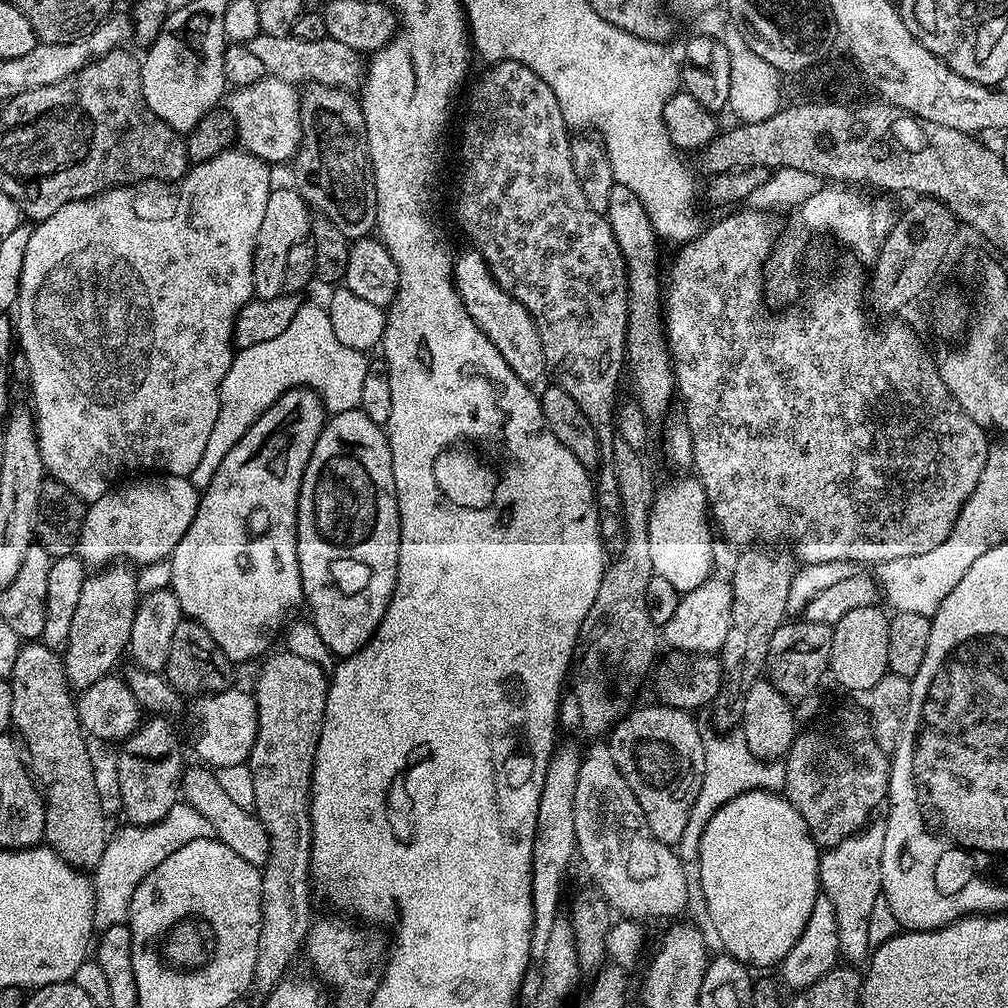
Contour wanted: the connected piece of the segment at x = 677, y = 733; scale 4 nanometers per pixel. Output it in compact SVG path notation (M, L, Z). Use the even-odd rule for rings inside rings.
M659 702L653 705L653 708L633 707L619 720L610 733L610 747L622 778L634 790L638 806L646 814L652 834L663 844L674 846L682 838L682 830L686 830L690 806L698 798L704 777L704 739L692 721L693 713Z

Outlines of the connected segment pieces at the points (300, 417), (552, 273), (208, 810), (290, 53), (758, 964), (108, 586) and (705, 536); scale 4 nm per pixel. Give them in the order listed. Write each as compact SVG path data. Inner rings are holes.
M287 388L265 410L262 418L238 438L234 450L222 458L222 466L218 466L214 478L210 478L210 486L200 492L200 505L194 522L190 522L190 530L182 534L182 542L178 542L170 557L170 587L178 598L181 613L206 626L210 638L218 642L233 662L263 657L289 623L288 615L299 604L301 607L304 600L296 549L296 507L302 478L324 429L325 419L325 406L312 388Z
M501 60L493 63L489 72L480 76L480 81L472 88L468 96L468 109L464 112L464 125L460 128L460 168L464 177L460 180L460 193L456 196L456 220L460 223L462 231L468 235L468 240L473 249L482 254L486 263L492 260L489 268L496 264L496 272L492 275L506 289L510 295L532 316L538 330L538 338L542 342L542 355L545 365L556 375L555 383L586 414L586 418L593 424L600 424L600 428L608 428L608 419L614 416L617 407L616 387L620 384L620 371L626 368L625 344L628 334L628 288L627 270L625 260L615 241L614 230L605 213L592 209L590 202L586 202L586 194L582 194L582 186L578 186L578 174L574 174L574 162L570 158L570 129L568 123L562 118L562 110L558 106L558 98L554 98L554 90L530 70L530 66L522 66L517 60Z
M198 766L193 769L191 767L184 773L181 780L183 801L194 806L214 826L215 837L230 847L230 850L233 850L244 861L259 868L263 867L268 861L270 850L269 838L260 820L248 808L237 806L231 801L223 792L222 786L219 785L216 775L211 769Z
M260 33L247 44L248 49L261 59L267 75L275 77L278 82L294 84L320 84L332 88L342 88L344 91L353 91L364 78L364 60L358 53L343 45L331 36L315 42L306 42L296 36L275 37Z
M757 790L744 792L741 796L735 796L730 802L726 802L726 806L722 806L722 810L718 810L718 814L714 814L714 818L710 818L710 822L702 834L698 865L700 892L704 895L704 904L708 907L709 918L712 919L712 928L716 931L721 946L724 947L721 949L727 955L733 956L735 960L740 960L745 966L751 966L753 969L764 968L760 970L768 970L771 964L772 967L779 965L780 961L786 958L786 954L790 954L790 946L794 946L794 942L798 942L802 930L806 930L810 910L814 910L814 902L821 891L820 858L821 853L818 851L816 843L812 841L811 834L808 833L806 822L802 822L802 814L798 814L798 810L794 810L794 806L783 795Z
M113 562L87 577L82 586L82 594L78 597L78 607L74 610L73 625L70 626L70 638L64 647L62 659L64 673L68 679L68 687L73 690L83 690L94 686L103 676L109 675L112 668L128 652L130 642L130 630L134 626L134 614L136 606L141 599L141 589L136 589L136 576L131 572L133 569L124 562Z
M689 476L656 492L652 510L648 514L653 573L669 581L680 594L702 586L713 573L714 544L710 530L705 490L695 477Z

